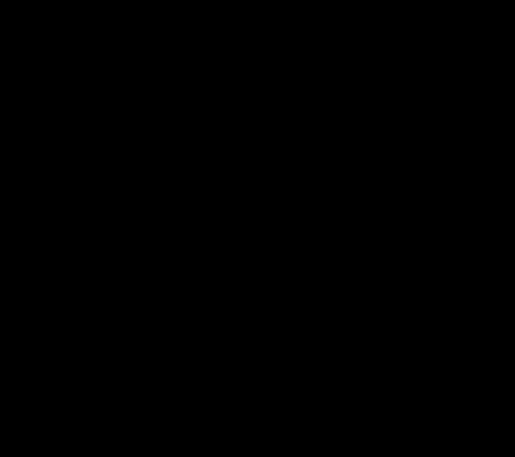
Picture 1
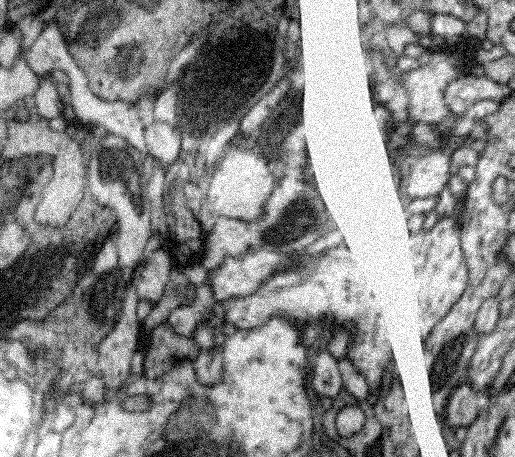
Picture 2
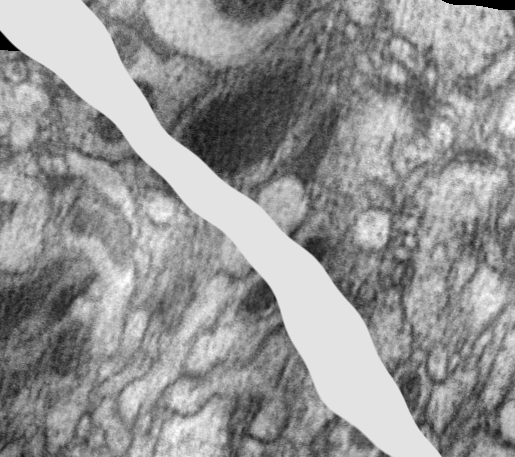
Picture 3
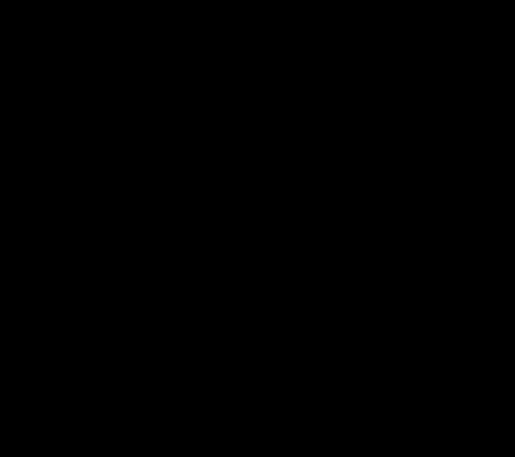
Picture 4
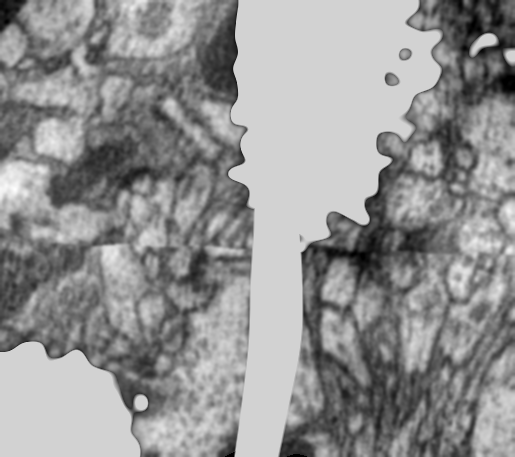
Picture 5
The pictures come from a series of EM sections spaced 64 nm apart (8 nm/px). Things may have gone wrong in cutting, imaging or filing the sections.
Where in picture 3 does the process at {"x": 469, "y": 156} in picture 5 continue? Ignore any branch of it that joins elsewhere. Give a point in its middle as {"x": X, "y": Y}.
{"x": 408, "y": 224}

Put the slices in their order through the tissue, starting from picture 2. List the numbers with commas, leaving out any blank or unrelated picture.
2, 3, 5

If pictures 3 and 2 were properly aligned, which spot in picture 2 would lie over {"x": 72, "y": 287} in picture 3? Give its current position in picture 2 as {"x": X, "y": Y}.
{"x": 102, "y": 235}

